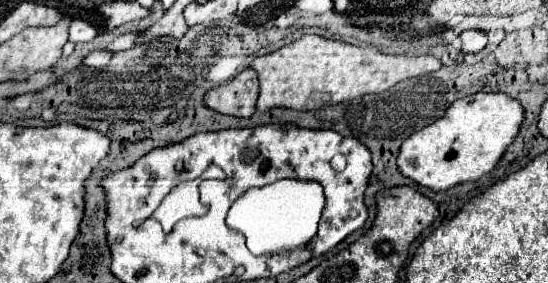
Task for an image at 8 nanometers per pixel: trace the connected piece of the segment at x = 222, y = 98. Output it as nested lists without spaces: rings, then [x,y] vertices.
[[[250,68],[242,70],[234,80],[216,86],[204,94],[204,104],[220,114],[250,118],[256,112],[258,76]]]

